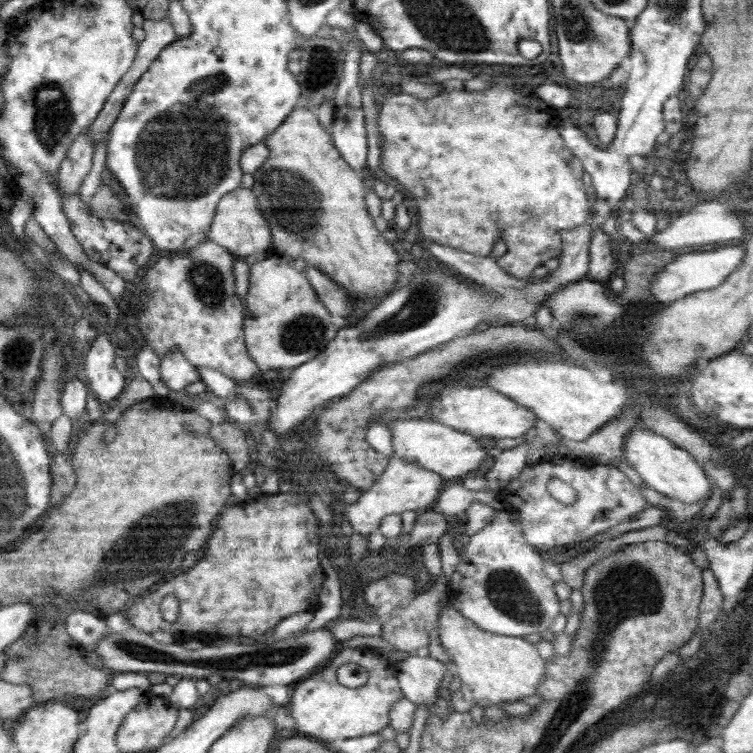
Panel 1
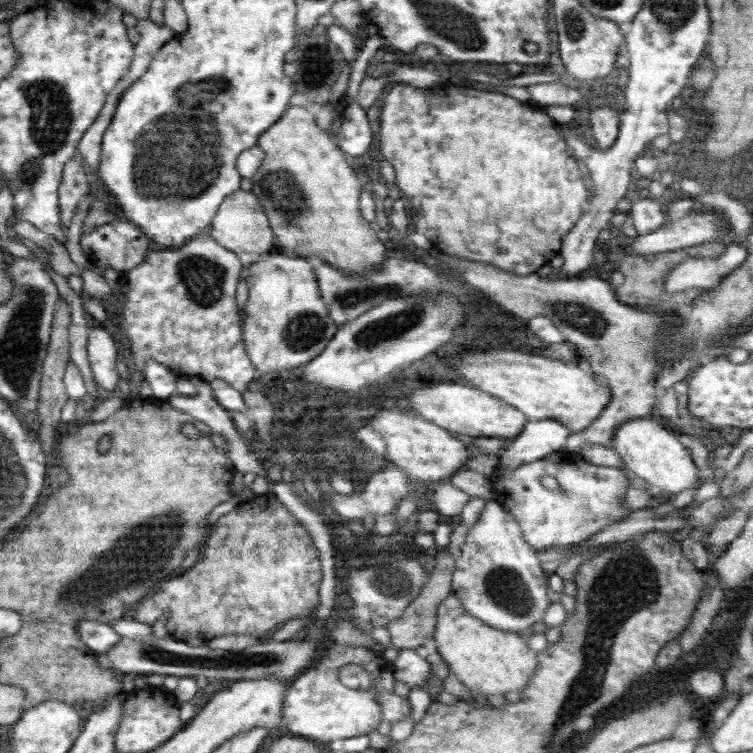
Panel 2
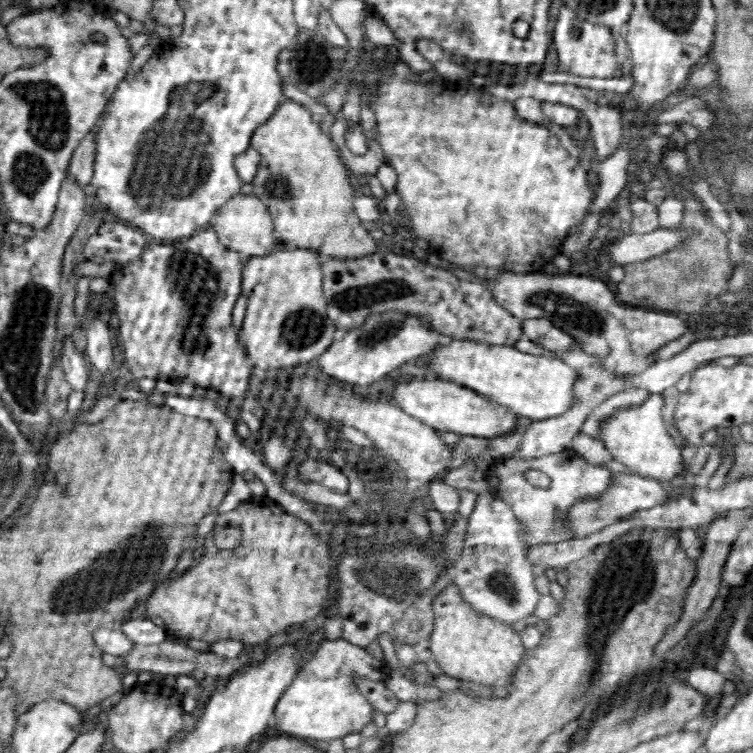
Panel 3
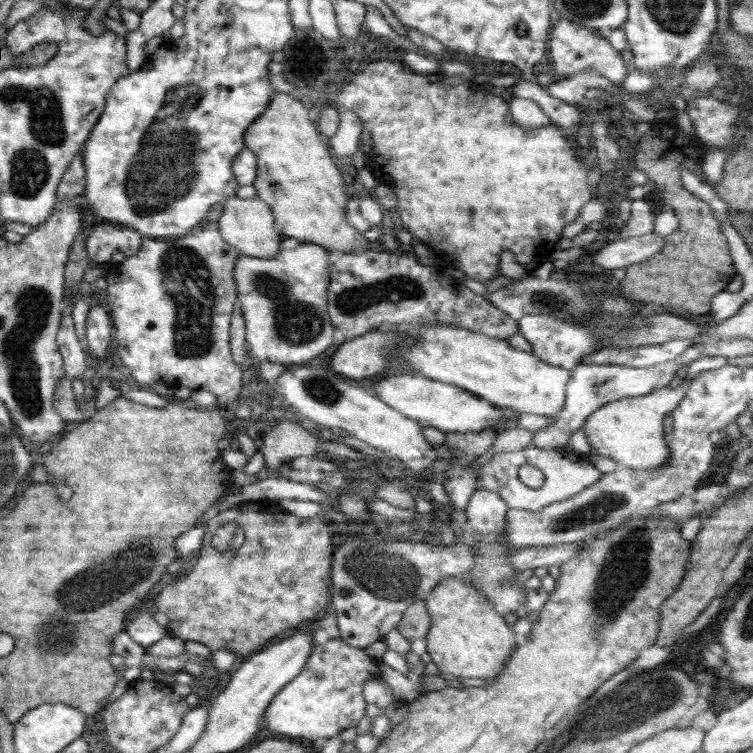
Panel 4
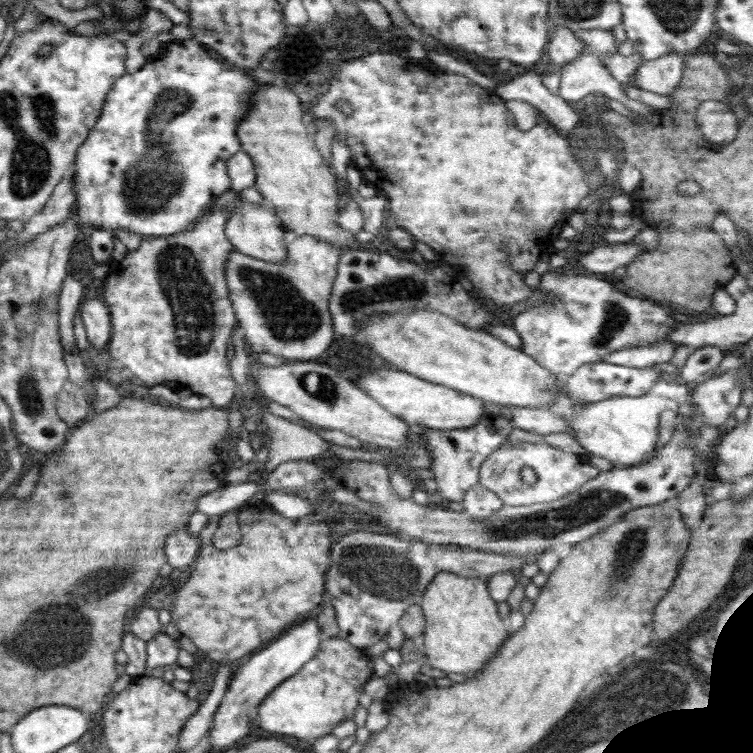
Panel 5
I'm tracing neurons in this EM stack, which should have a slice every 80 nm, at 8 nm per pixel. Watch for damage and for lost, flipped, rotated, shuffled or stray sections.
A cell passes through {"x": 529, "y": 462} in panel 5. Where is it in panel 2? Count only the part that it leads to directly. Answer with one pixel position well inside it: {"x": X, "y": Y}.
{"x": 591, "y": 497}

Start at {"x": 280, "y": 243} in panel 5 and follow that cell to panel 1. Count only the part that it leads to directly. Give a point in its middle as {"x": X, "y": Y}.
{"x": 239, "y": 225}

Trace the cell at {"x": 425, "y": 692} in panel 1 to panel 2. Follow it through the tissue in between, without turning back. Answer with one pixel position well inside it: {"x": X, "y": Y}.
{"x": 410, "y": 667}

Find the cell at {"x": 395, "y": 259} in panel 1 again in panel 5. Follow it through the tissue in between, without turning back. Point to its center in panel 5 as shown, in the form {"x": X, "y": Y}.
{"x": 290, "y": 173}

